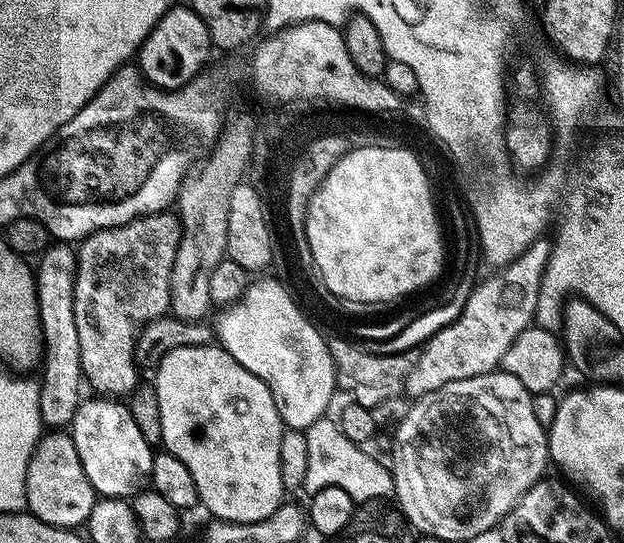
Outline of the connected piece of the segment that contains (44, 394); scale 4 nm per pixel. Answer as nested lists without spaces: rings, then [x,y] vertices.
[[[52,243],[38,254],[39,269],[34,270],[35,286],[39,292],[39,318],[43,324],[43,352],[45,356],[41,361],[41,370],[43,369],[43,381],[39,385],[39,414],[43,420],[43,425],[47,427],[67,427],[70,426],[71,420],[75,417],[75,412],[79,410],[81,404],[81,396],[79,397],[79,384],[84,384],[85,378],[83,375],[83,364],[81,363],[81,343],[77,339],[77,323],[75,322],[75,272],[77,270],[77,253],[70,244],[67,243]]]

